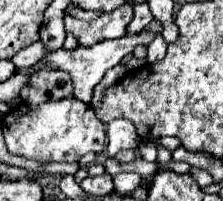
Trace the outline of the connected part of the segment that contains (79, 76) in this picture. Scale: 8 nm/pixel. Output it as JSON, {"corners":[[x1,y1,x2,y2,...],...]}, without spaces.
{"corners":[[139,31,139,33,129,33,125,37,119,37,119,39,111,39,111,41,103,41,103,43,97,43,97,45,91,45,91,47,77,47,73,51,67,51,67,49,55,49,55,51,49,51,45,57,43,57,43,63,51,63,53,67,61,69,61,71,67,71,73,79,73,97,83,101,83,103,89,103,91,97,93,97,93,87,101,81,101,77,105,75,107,69,115,67,125,55,133,53,135,47,139,45,149,45,153,39,155,39,157,33,153,31]]}

